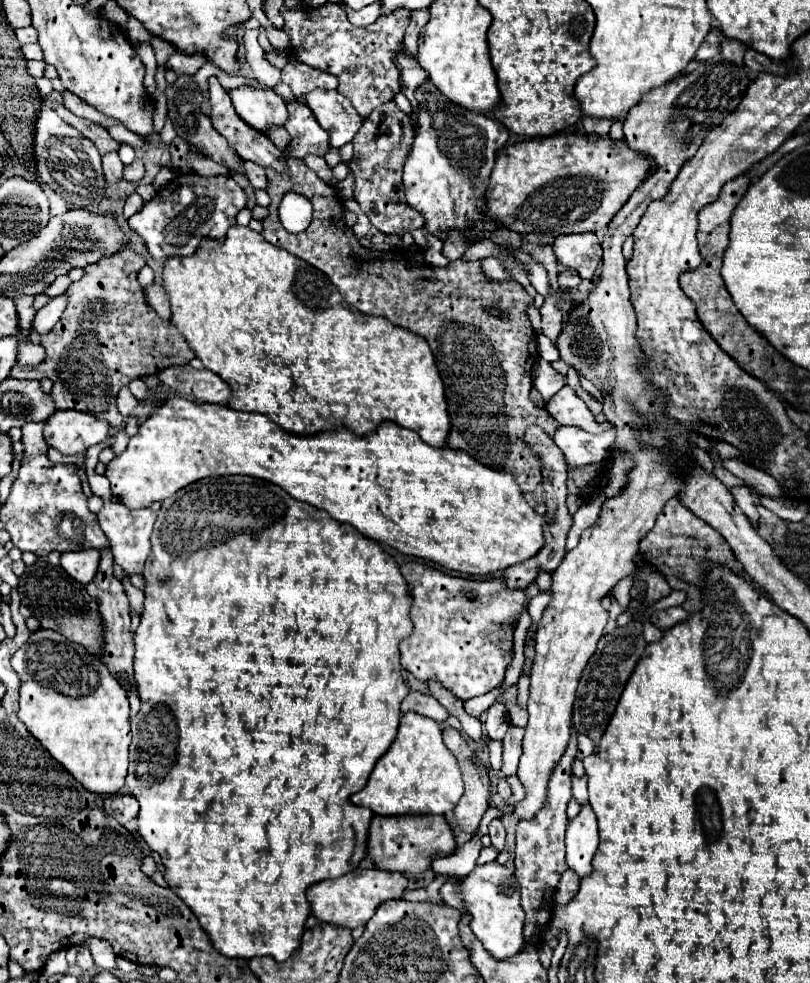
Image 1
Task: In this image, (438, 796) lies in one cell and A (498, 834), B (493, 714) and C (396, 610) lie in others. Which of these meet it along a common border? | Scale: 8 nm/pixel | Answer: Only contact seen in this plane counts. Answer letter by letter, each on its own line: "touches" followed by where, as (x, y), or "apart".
A: apart
B: apart
C: touches (383, 754)

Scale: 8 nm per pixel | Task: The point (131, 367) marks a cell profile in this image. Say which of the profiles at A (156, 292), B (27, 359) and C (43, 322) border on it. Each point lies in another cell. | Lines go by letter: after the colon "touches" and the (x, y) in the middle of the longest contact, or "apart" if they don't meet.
A: touches (151, 306)
B: touches (39, 362)
C: touches (59, 318)

